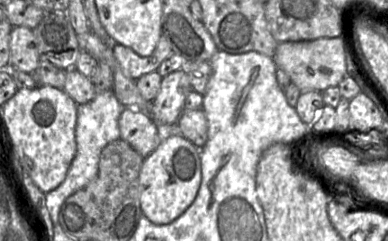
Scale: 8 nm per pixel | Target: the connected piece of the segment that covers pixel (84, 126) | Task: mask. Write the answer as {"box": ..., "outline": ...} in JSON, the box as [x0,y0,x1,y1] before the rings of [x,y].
{"box":[45,90,124,224],"outline":[[[113,90],[97,91],[93,100],[77,106],[75,156],[63,182],[56,189],[45,194],[46,207],[52,224],[58,224],[58,213],[65,199],[85,187],[96,177],[102,149],[110,142],[120,138],[118,119],[124,108],[117,100]]]}

